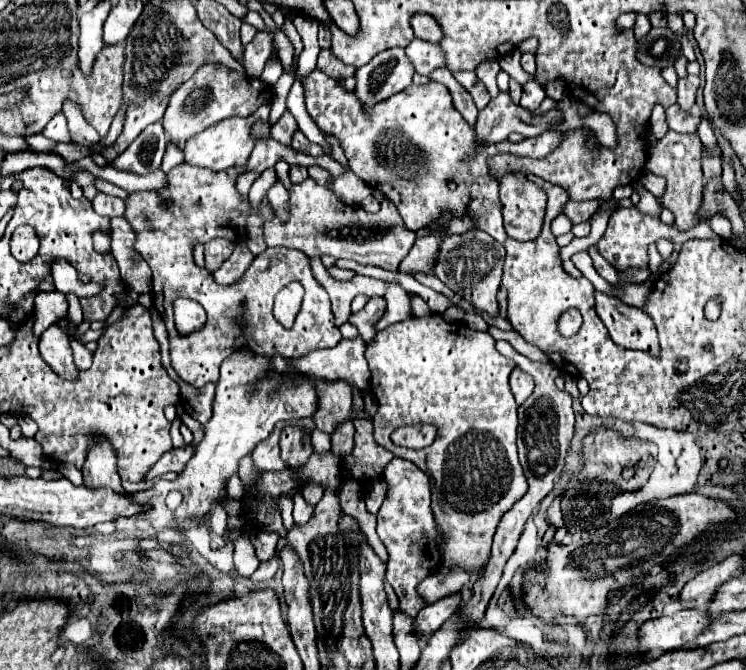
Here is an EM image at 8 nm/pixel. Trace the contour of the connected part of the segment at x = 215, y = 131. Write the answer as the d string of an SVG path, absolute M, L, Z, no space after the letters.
M263 104L253 116L249 118L227 118L219 124L213 124L211 128L203 130L201 134L193 136L191 140L185 142L185 148L183 148L183 154L185 154L185 162L191 164L191 166L203 166L203 168L209 168L209 170L227 170L231 166L245 166L255 142L253 138L249 136L249 126L255 122L255 120L267 120L269 118L269 110L271 106L269 104Z

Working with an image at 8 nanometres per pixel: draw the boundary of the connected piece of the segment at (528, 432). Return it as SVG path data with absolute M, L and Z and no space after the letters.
M523 356L523 364L539 364L539 376L535 376L535 390L519 406L517 448L519 448L519 462L521 462L523 472L527 476L529 490L519 502L513 504L511 510L507 510L501 516L501 522L499 522L495 538L493 538L491 560L489 560L487 568L483 570L483 580L477 580L473 584L473 596L467 604L463 604L463 608L467 608L467 614L471 616L471 620L475 620L475 624L479 624L481 618L483 618L483 612L485 612L499 580L501 580L503 566L509 560L509 556L513 554L527 518L533 514L533 508L539 506L539 502L551 492L557 476L561 476L561 470L565 466L565 456L569 452L569 446L571 446L571 440L573 440L573 434L575 434L575 414L573 414L573 408L571 408L573 398L571 398L569 392L559 390L553 382L555 376L559 374L559 370L549 362L531 362L525 356Z

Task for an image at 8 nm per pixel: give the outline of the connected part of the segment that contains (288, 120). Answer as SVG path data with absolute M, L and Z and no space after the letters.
M285 110L285 114L273 124L273 128L271 128L271 136L273 136L275 140L281 140L283 144L289 144L289 142L291 142L291 136L293 136L295 130L297 130L295 118L293 118L293 114L291 114L289 110Z

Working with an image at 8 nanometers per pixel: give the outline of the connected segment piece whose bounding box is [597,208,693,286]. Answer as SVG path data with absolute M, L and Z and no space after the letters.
M619 208L619 210L615 210L611 214L607 230L605 230L603 238L597 242L597 248L609 260L609 264L615 270L619 270L617 272L619 274L619 284L621 286L631 286L633 282L627 282L625 274L621 270L627 270L627 268L645 268L649 264L647 248L649 248L651 242L657 242L659 238L671 238L674 245L673 251L679 251L681 249L681 242L693 238L693 234L691 232L679 232L675 226L665 226L659 218L643 216L635 208Z

